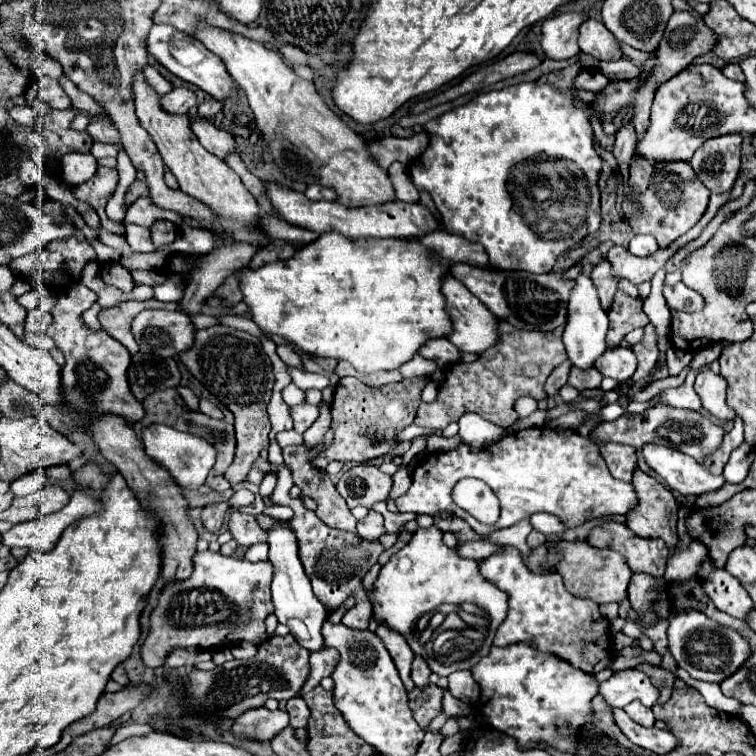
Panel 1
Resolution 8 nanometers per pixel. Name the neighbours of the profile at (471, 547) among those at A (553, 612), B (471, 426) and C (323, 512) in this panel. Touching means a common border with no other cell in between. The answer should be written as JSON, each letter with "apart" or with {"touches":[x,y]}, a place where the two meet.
{"A":{"touches":[491,554]},"B":"apart","C":"apart"}

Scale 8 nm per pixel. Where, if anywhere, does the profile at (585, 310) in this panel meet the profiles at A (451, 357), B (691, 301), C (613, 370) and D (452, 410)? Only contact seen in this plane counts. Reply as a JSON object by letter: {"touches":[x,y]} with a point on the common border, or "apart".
{"A":"apart","B":"apart","C":{"touches":[599,356]},"D":{"touches":[563,342]}}

